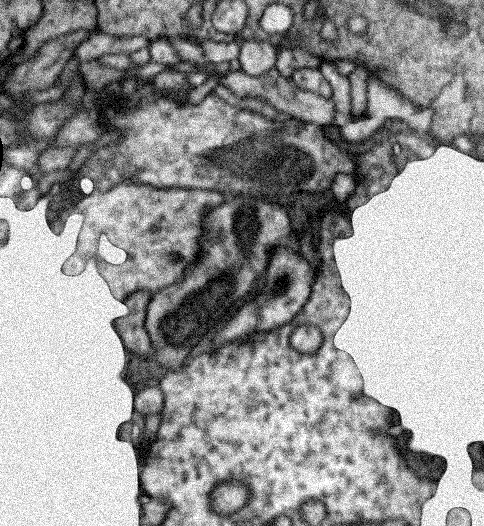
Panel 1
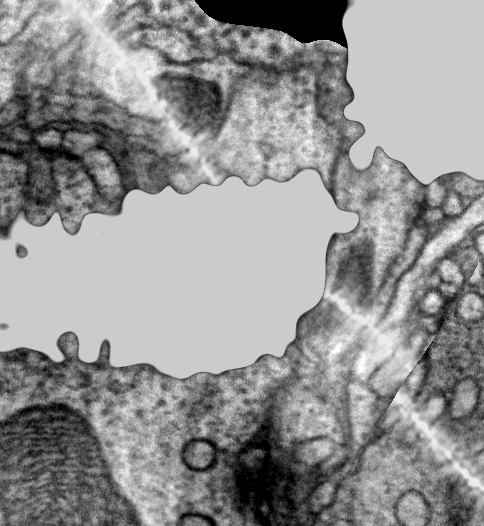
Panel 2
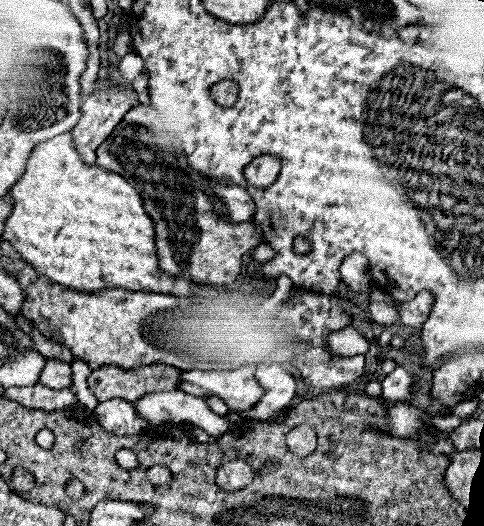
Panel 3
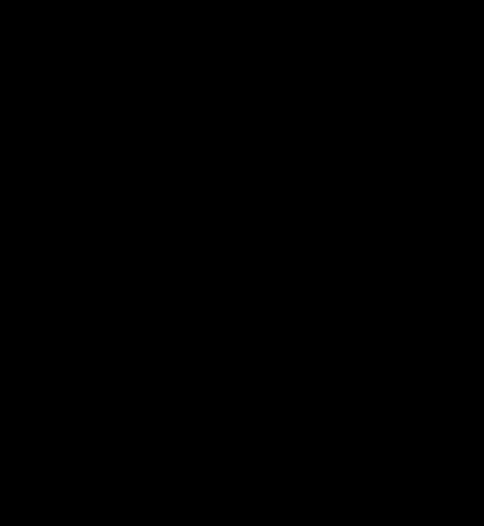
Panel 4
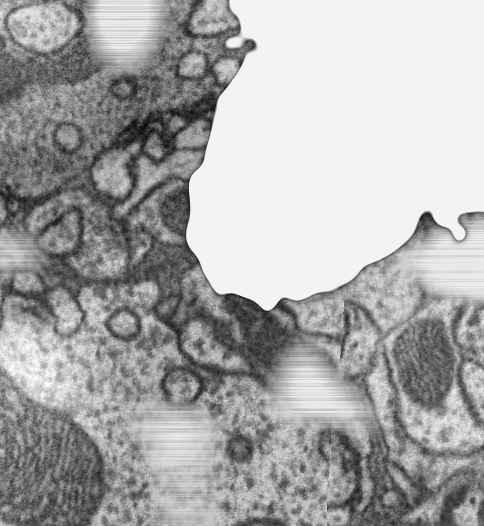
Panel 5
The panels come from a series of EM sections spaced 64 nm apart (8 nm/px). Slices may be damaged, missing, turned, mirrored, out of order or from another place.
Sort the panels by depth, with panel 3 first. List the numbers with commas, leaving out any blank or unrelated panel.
3, 5, 1, 2

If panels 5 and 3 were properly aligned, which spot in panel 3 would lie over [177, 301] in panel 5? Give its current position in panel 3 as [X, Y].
[243, 253]

